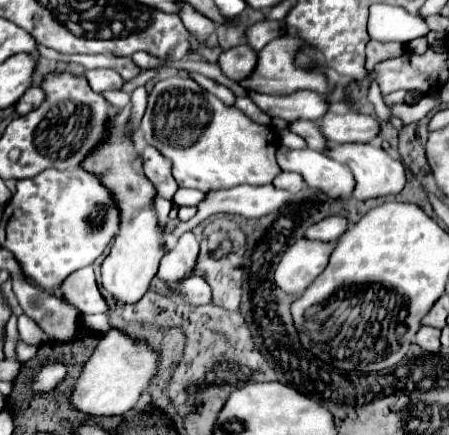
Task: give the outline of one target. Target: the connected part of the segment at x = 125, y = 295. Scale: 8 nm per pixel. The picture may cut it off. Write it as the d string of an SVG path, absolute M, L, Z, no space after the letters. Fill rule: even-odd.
M114 123L110 129L110 137L100 147L96 147L96 151L92 151L92 155L88 155L82 163L86 171L102 175L104 185L112 189L116 203L120 207L120 219L122 219L120 231L114 239L108 257L102 263L102 287L116 299L120 307L134 305L144 297L150 281L158 271L158 263L164 255L162 227L158 227L152 207L152 199L156 191L144 175L134 171L136 159L138 159L138 151L134 149L132 139L124 135L124 125Z

